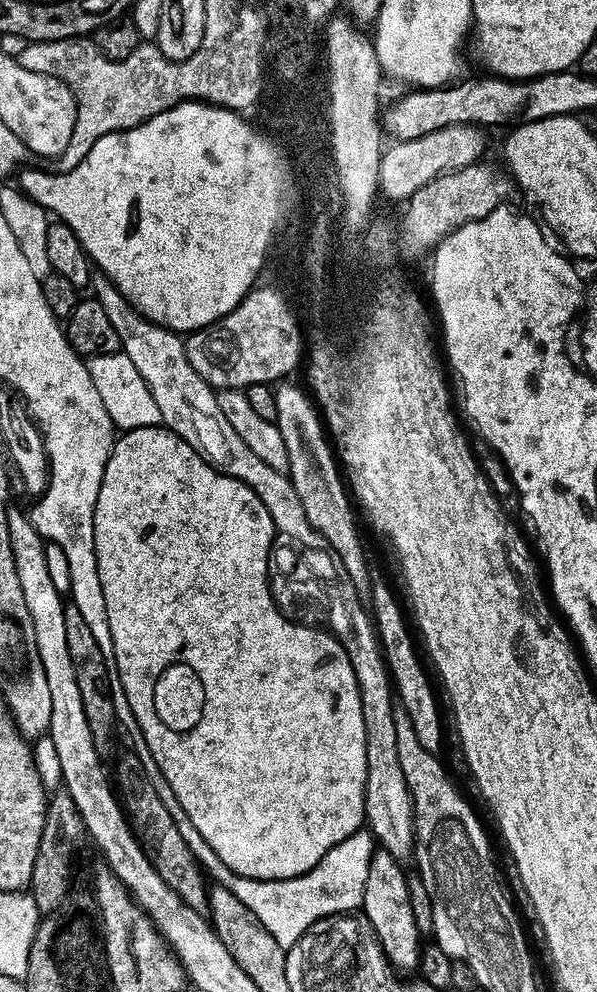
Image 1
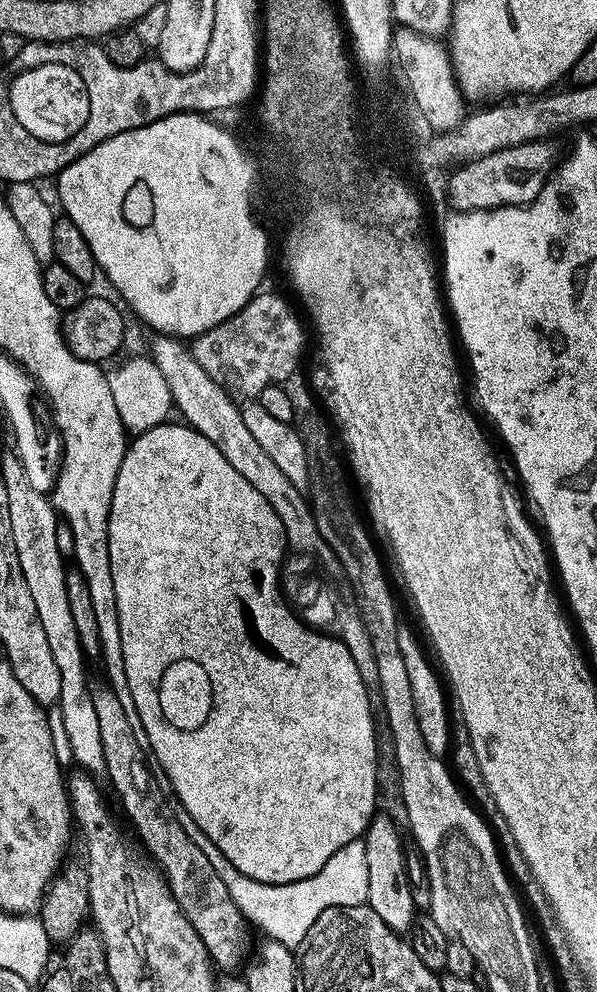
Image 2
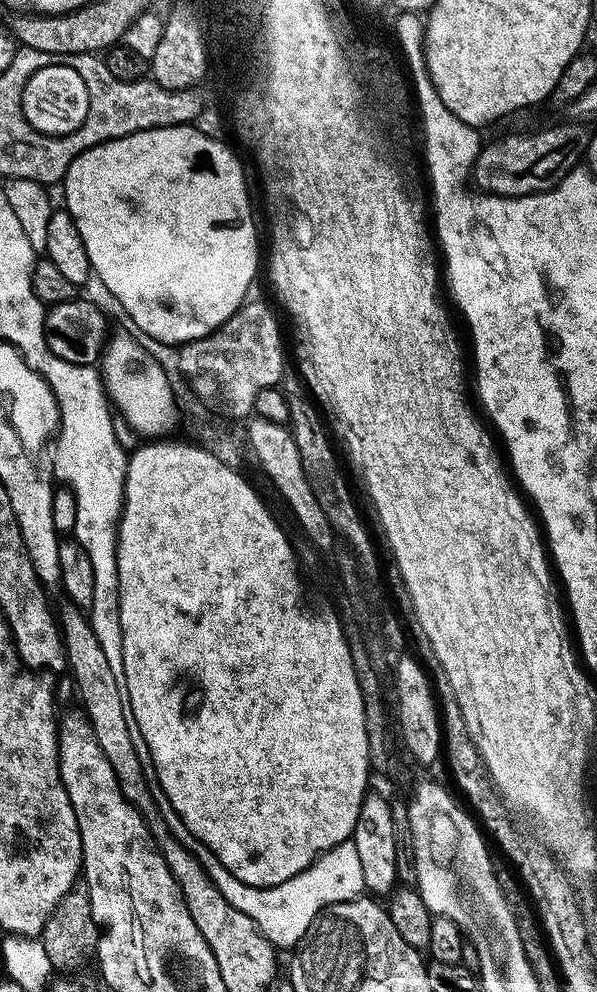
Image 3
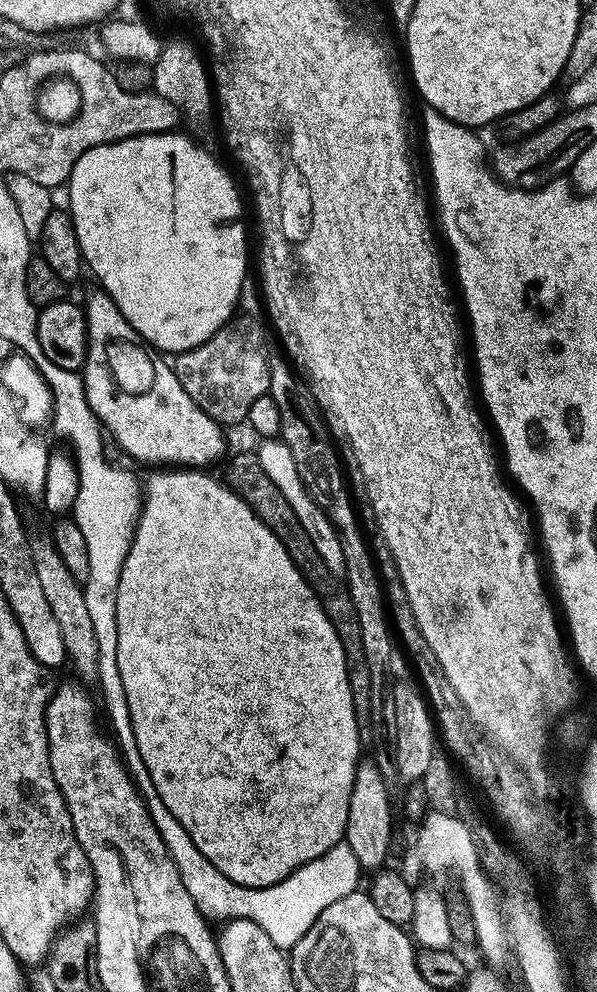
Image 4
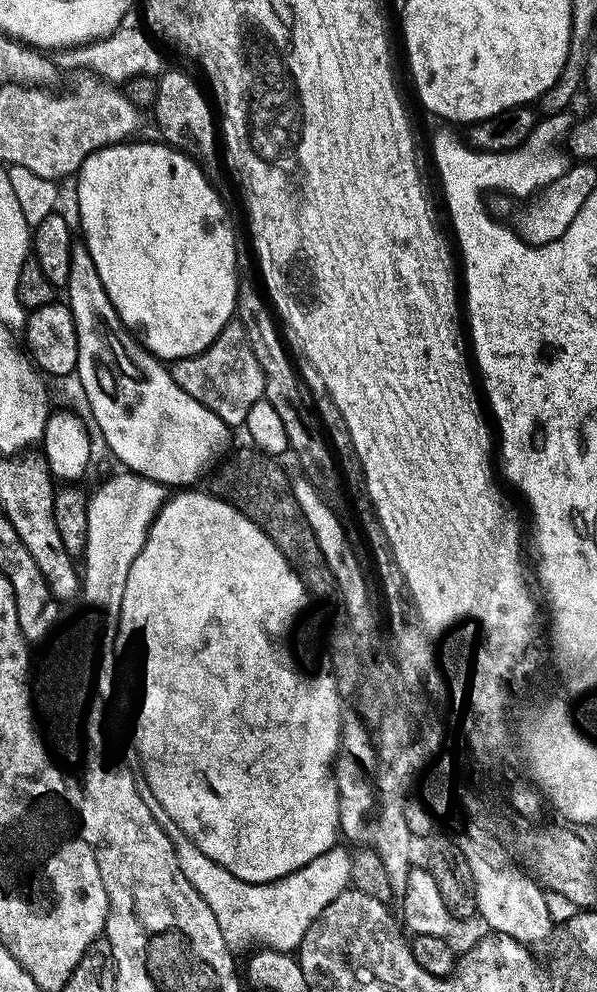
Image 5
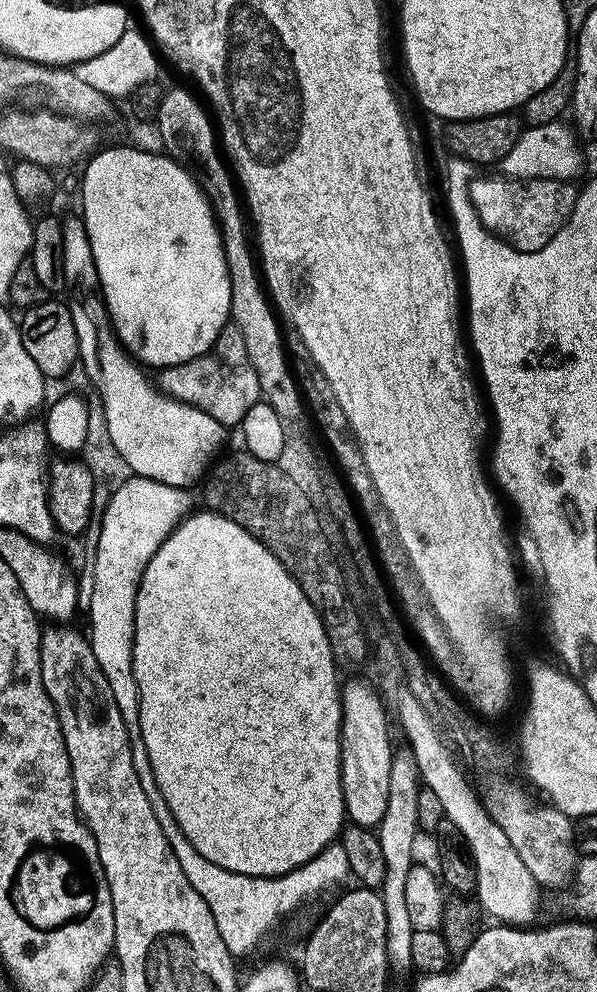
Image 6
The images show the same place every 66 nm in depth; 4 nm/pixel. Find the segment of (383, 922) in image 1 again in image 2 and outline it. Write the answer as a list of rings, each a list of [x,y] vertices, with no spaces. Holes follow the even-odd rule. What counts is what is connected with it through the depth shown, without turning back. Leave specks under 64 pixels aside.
[[[383,814],[373,816],[372,823],[368,825],[367,832],[362,837],[362,843],[366,850],[366,882],[368,883],[369,908],[386,922],[394,930],[407,929],[413,923],[414,907],[412,905],[408,885],[402,882],[404,877],[404,849],[402,837],[396,833],[392,820]]]

